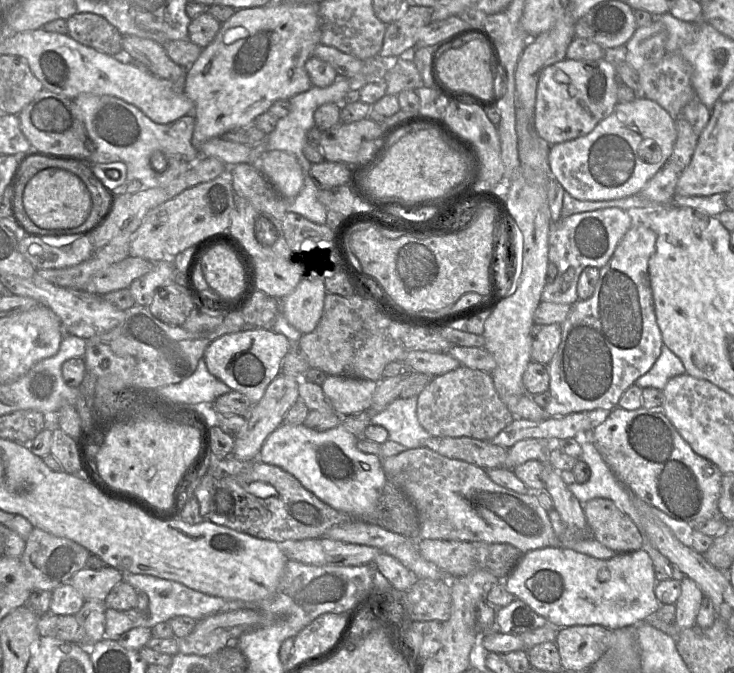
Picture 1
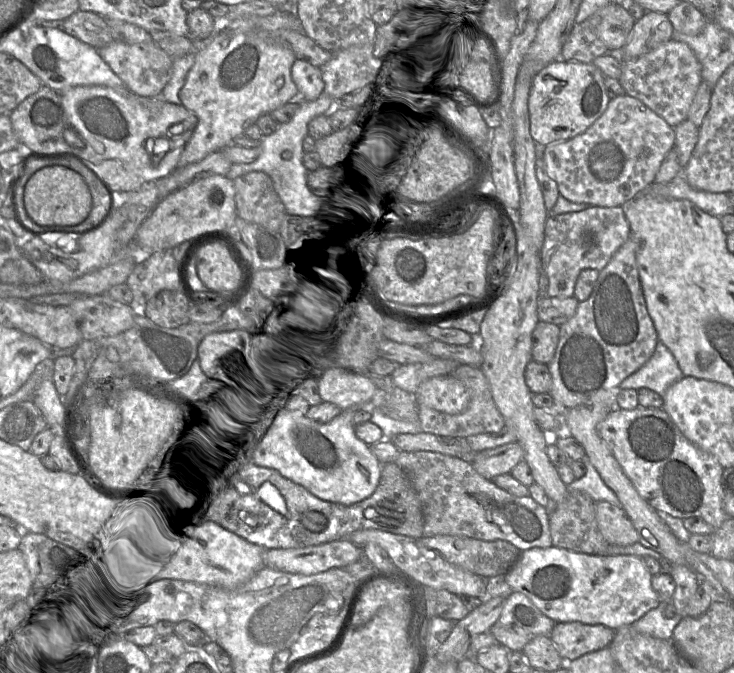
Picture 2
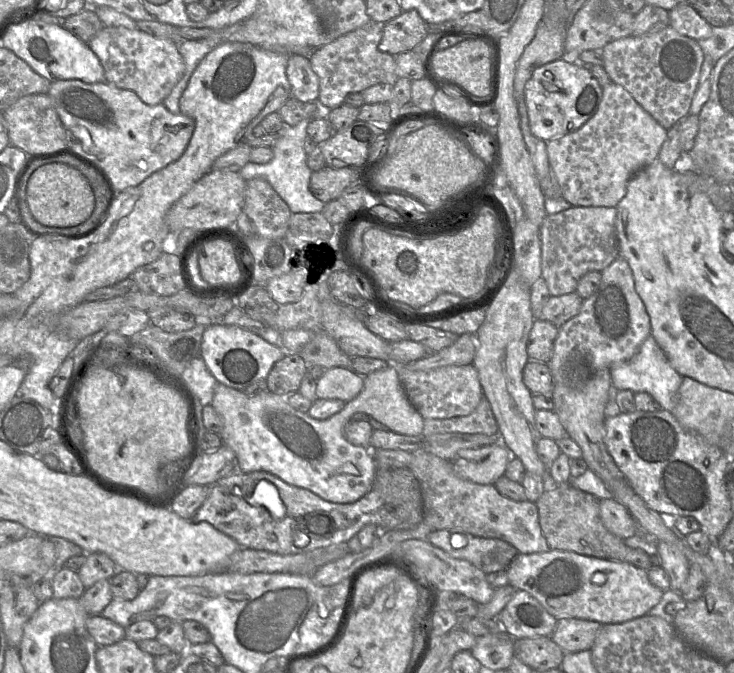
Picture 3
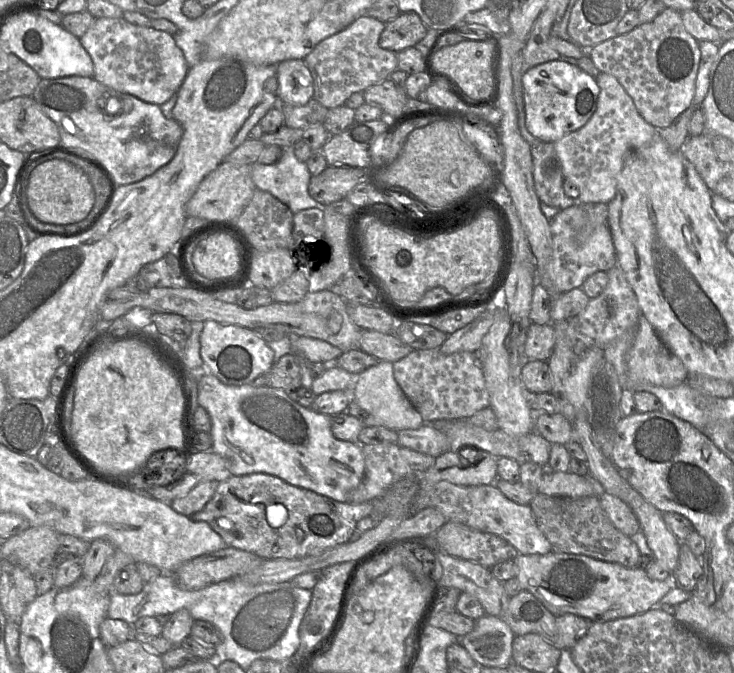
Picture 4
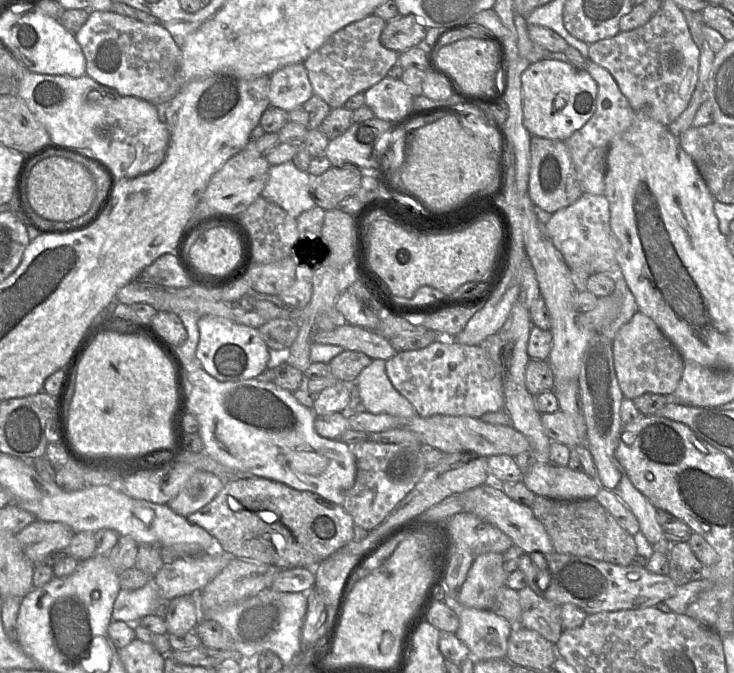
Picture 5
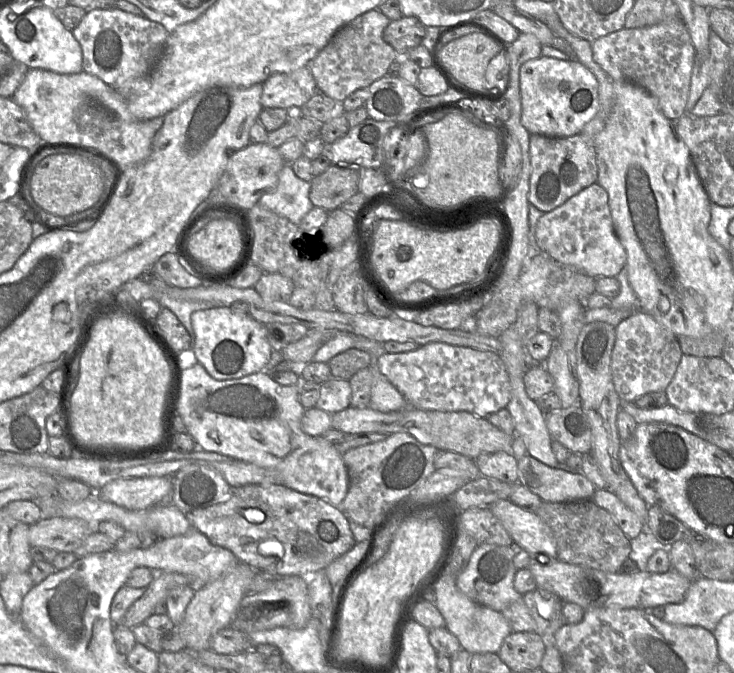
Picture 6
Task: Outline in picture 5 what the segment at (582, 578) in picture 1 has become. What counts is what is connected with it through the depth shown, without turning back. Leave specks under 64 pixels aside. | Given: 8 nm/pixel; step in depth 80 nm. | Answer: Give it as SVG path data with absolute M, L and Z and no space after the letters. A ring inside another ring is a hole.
M557 552L524 553L518 560L518 569L526 576L528 587L539 596L561 606L574 604L587 614L655 607L677 589L668 575L651 573L645 567L621 566Z

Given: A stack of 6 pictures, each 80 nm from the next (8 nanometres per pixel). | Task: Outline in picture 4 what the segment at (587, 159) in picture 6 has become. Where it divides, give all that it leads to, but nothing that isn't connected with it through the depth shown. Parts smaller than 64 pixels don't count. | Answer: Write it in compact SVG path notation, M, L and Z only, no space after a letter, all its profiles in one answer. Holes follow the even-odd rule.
M540 141L531 146L535 192L541 201L560 210L574 205L564 191L564 178L554 143Z

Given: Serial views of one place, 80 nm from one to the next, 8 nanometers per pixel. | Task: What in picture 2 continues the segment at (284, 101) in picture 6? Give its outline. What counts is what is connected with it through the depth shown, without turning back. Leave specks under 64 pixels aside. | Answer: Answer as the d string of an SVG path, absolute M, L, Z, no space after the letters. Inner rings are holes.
M296 59L292 69L291 77L302 101L314 101L324 92L324 81L320 67L316 67L307 60Z

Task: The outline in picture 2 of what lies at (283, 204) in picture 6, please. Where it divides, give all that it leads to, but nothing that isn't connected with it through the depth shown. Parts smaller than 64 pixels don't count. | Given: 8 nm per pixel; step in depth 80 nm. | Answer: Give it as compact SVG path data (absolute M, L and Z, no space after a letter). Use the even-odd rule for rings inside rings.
M324 92L314 101L300 100L300 108L294 117L287 123L279 124L274 133L265 135L260 145L260 155L256 161L246 164L232 164L226 176L234 180L252 171L264 172L272 179L274 189L284 204L287 214L322 218L327 206L326 197L313 191L310 186L310 171L303 163L303 140L308 135L309 123L319 115L330 113L335 102Z

